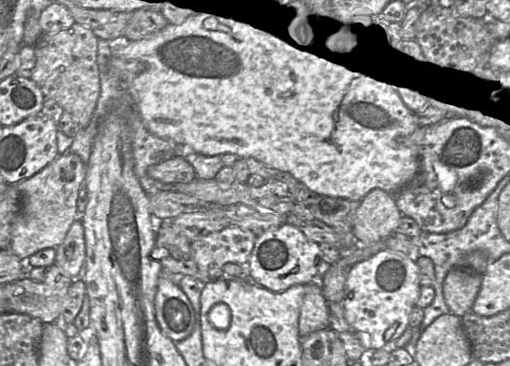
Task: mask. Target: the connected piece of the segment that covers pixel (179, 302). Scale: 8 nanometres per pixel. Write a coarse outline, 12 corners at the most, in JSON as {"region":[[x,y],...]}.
{"region":[[163,274],[154,300],[163,333],[178,342],[192,333],[186,294]]}

